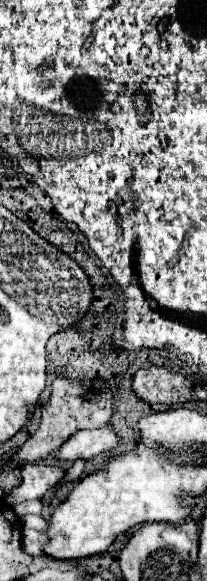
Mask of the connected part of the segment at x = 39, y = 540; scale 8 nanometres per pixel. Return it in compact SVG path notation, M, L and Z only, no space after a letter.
M25 528L23 530L23 550L31 556L41 556L43 554L43 544L47 542L45 534L43 532L37 532L37 530L29 530Z

